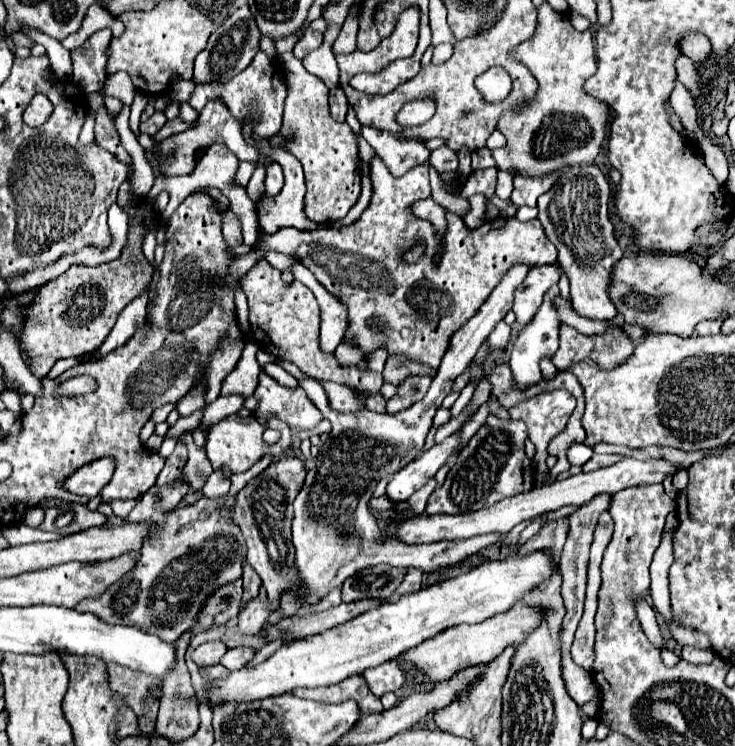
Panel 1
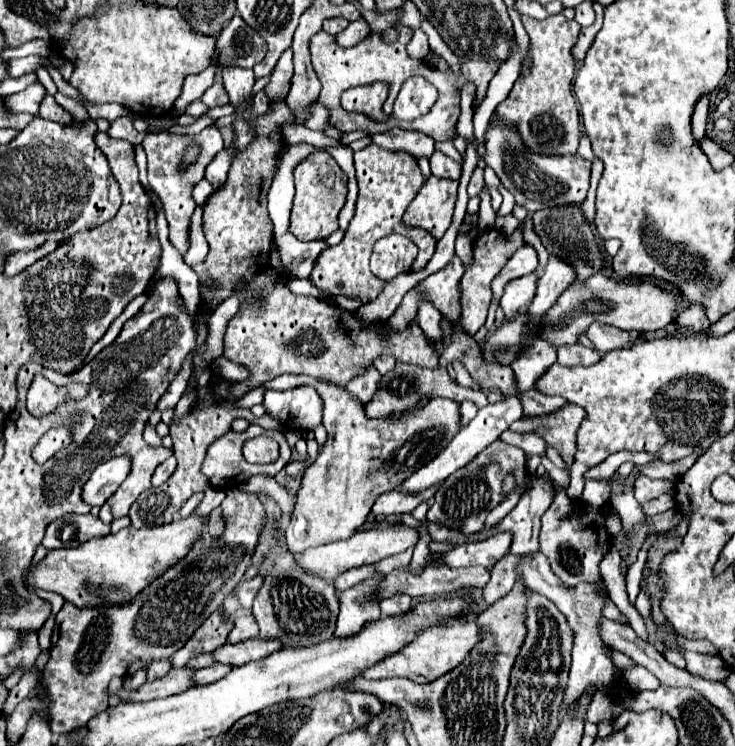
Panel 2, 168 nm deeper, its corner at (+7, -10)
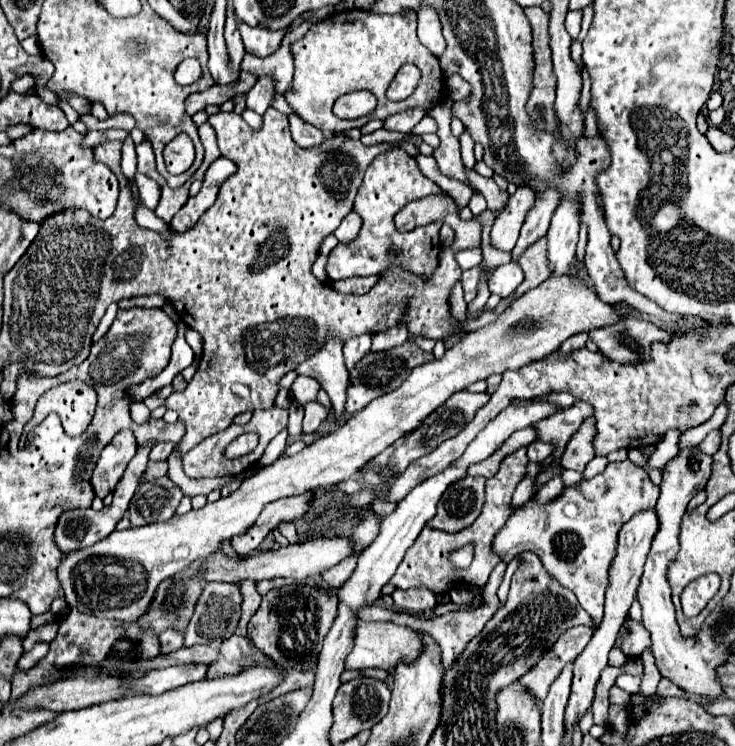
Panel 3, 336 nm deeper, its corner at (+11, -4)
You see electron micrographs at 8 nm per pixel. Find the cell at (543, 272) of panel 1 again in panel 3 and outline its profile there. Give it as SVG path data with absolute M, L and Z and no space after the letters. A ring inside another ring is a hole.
M508 262L508 264L502 264L494 270L488 288L490 288L492 294L498 294L498 296L506 298L522 284L522 280L524 280L522 268L514 262Z

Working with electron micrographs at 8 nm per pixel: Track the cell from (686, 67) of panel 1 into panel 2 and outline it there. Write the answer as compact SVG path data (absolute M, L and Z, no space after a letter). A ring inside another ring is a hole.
M702 98L692 114L692 132L696 140L702 140L706 136L706 120L708 120L708 98Z

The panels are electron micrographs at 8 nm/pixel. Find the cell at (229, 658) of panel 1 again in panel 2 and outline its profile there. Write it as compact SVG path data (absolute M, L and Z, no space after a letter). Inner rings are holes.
M212 664L212 666L208 666L208 668L196 670L196 682L192 682L192 686L212 684L212 682L224 678L230 670L232 670L232 666L226 666L226 664Z

